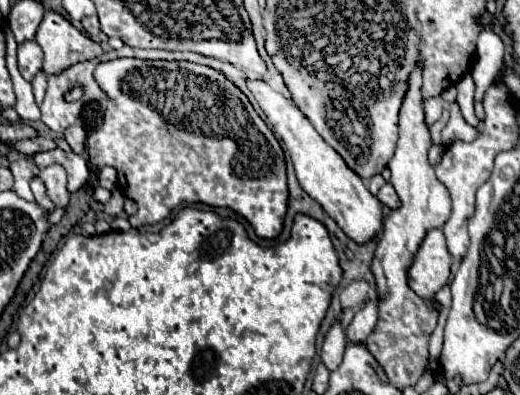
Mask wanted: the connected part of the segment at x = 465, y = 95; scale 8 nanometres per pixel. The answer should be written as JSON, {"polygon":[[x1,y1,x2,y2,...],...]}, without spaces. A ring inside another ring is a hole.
{"polygon":[[466,74,466,78,462,78,462,82,456,84,456,88,458,88,456,102,460,106,460,112,462,112,464,120,468,124,472,124,472,126,478,126,480,120,478,120,478,116,474,112,474,80,472,80,472,76]]}

